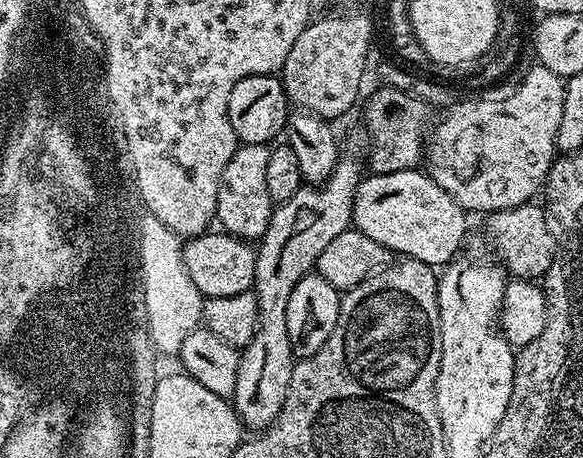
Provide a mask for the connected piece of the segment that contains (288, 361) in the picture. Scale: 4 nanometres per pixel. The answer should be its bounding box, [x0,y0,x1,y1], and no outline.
[232,159,364,430]

